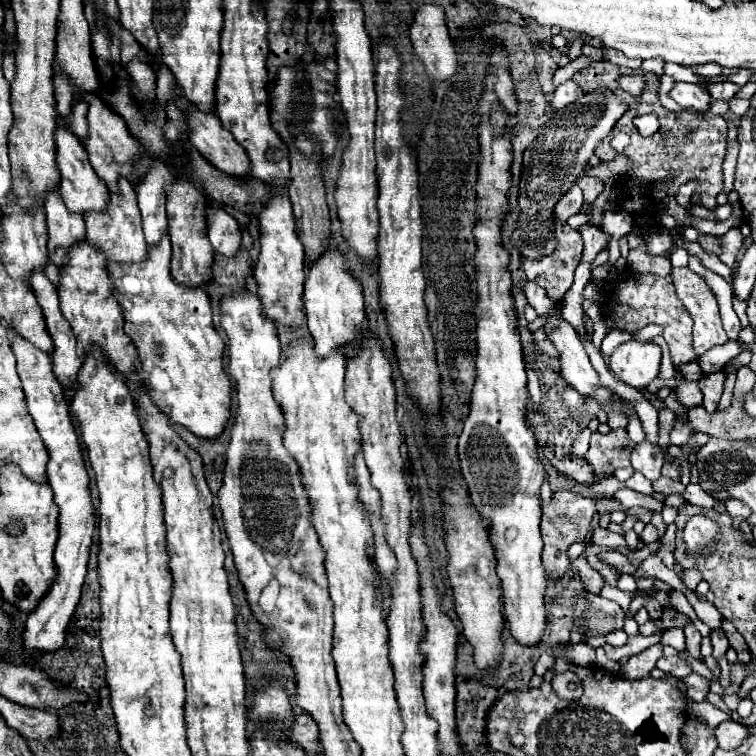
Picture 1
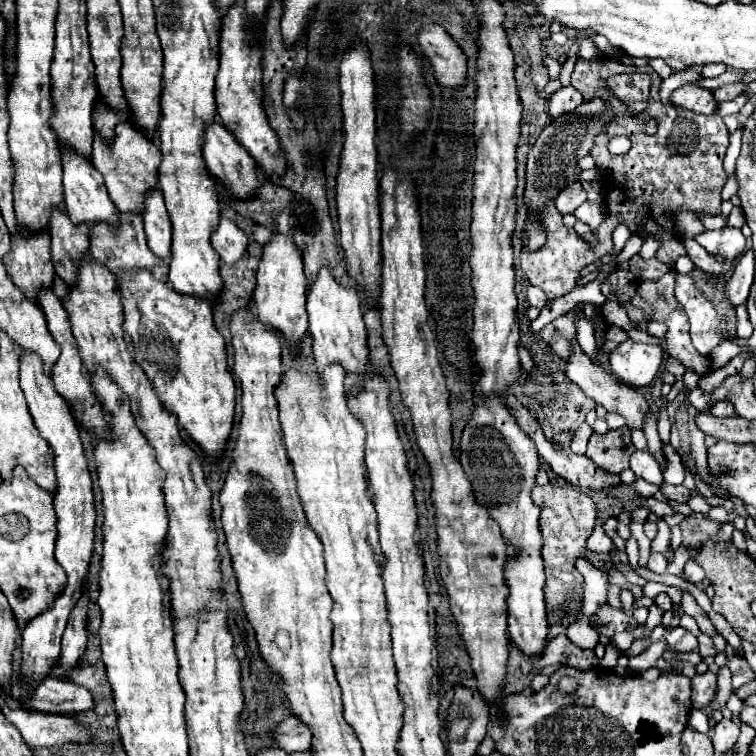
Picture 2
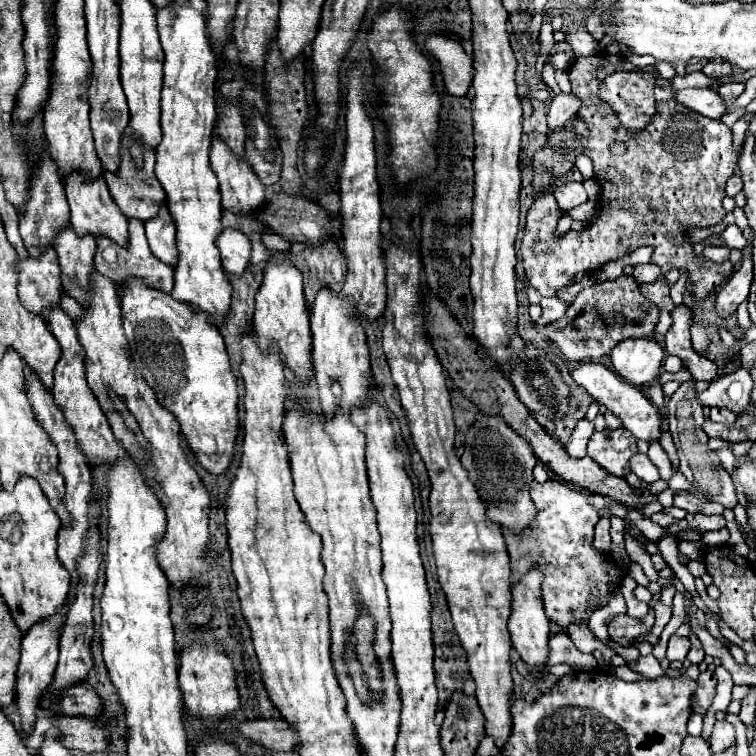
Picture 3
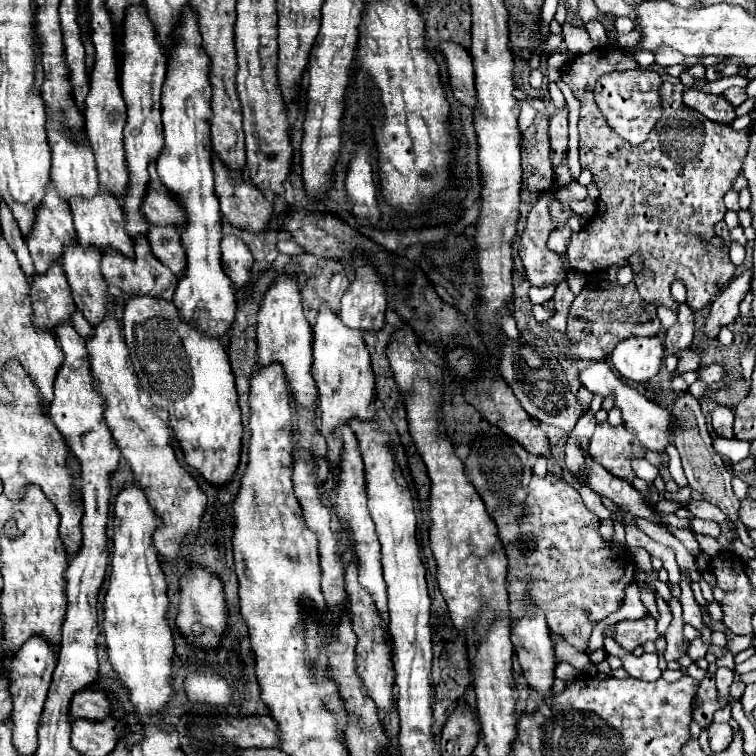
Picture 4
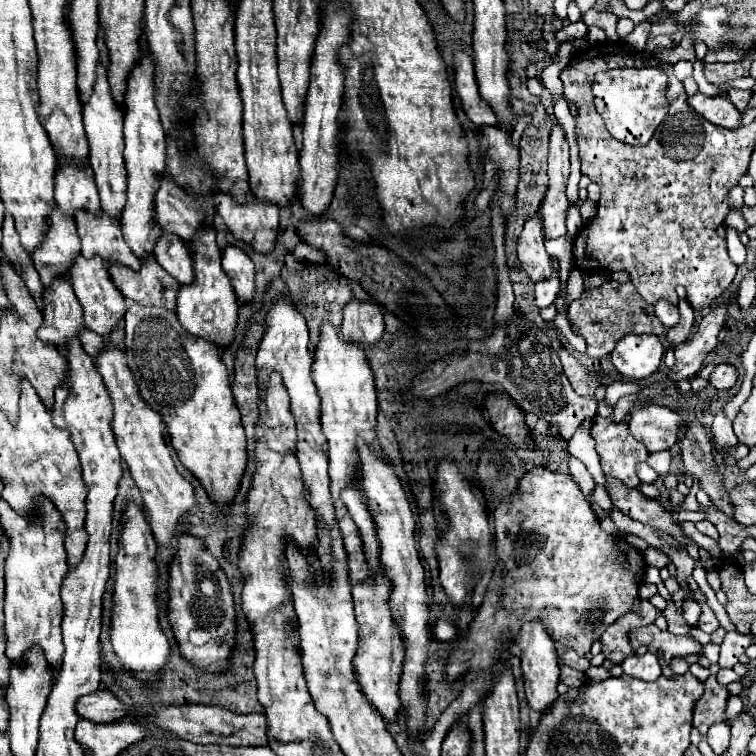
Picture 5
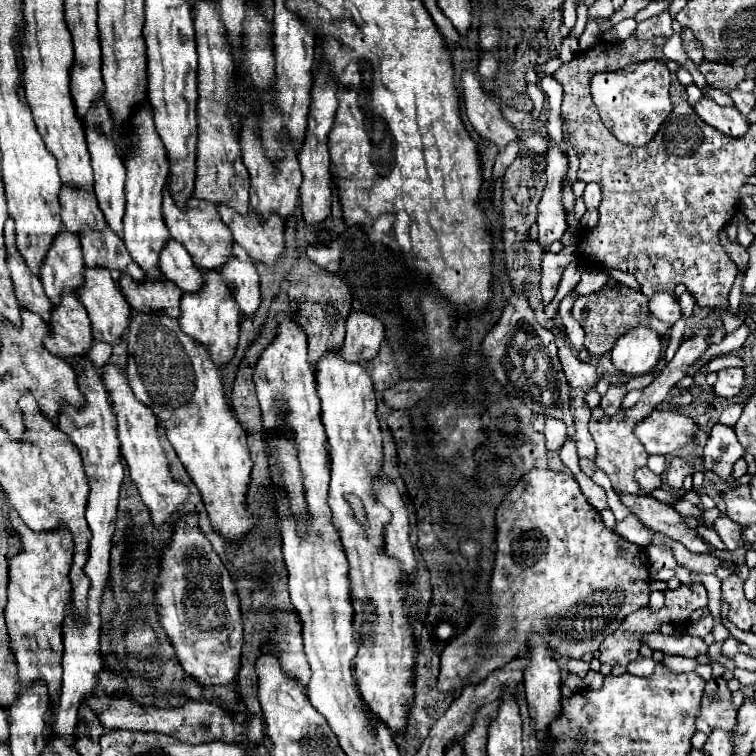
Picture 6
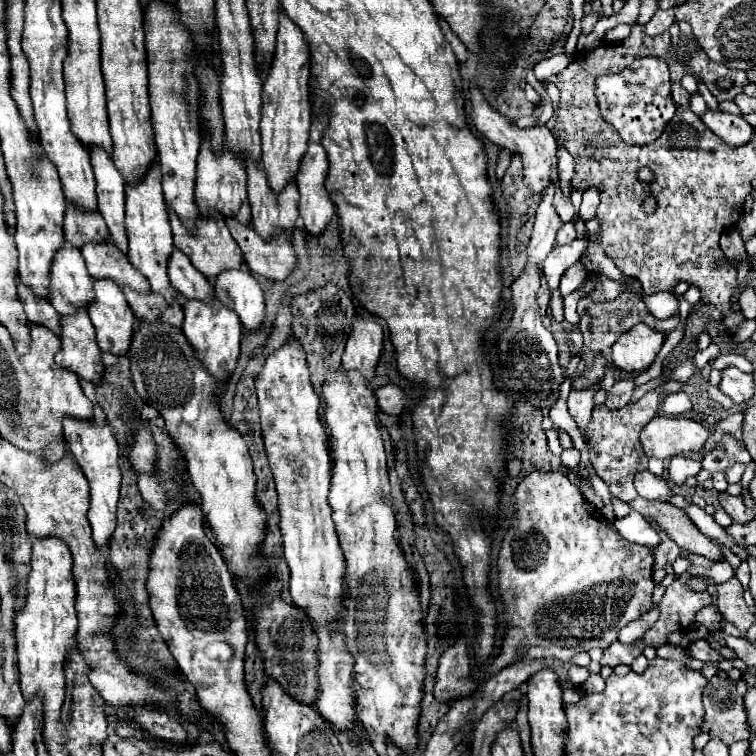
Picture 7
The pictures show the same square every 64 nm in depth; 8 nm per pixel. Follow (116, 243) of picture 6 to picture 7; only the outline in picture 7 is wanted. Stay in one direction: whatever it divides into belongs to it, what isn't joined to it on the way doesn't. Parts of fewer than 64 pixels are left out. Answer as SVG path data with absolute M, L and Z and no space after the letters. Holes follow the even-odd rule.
M90 242L82 248L82 256L86 260L86 268L94 278L112 278L118 286L128 284L138 292L148 292L148 280L140 270L136 270L126 254L112 242Z

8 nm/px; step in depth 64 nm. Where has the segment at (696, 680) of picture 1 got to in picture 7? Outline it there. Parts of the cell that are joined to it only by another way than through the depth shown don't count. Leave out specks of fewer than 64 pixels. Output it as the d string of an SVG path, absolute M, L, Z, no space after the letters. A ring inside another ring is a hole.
M714 676L704 688L704 722L702 732L722 738L726 744L736 740L750 740L752 734L746 726L746 712L742 696L738 696L736 686L728 680Z

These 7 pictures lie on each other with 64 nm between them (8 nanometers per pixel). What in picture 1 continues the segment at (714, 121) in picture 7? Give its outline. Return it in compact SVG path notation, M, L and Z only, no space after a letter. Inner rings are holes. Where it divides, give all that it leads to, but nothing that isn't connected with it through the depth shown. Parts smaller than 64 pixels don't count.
M676 82L670 90L670 98L676 100L686 110L704 112L710 104L710 94L704 86L692 84L692 82Z

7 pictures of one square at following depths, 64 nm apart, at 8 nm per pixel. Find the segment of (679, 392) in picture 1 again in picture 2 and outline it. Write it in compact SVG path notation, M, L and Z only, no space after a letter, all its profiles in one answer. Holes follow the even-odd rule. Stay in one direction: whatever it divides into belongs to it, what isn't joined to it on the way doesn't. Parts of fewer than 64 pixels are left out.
M700 388L688 390L686 398L688 398L688 404L690 404L690 406L694 406L696 410L700 410L700 412L702 412L702 410L706 408L706 404L708 404L708 394L704 394Z

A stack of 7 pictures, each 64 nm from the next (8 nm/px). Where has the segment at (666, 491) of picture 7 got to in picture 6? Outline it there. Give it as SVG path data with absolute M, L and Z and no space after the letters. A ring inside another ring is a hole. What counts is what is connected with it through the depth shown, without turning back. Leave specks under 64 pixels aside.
M648 466L636 470L636 480L638 480L638 484L640 484L642 494L650 494L654 488L660 488L660 486L662 486L662 478L656 476Z

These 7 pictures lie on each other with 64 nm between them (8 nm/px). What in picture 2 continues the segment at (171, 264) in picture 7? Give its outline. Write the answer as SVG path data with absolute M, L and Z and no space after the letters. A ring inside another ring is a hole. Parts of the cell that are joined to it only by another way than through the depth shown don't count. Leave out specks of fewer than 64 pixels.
M158 186L146 192L142 216L144 216L144 230L146 230L150 250L160 258L168 258L172 226L170 226L170 218L164 206L164 196L160 194Z

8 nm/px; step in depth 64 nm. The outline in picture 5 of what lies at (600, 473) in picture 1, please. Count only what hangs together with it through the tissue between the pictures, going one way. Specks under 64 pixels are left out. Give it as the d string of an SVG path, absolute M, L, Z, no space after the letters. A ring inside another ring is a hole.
M594 416L592 420L592 438L596 440L596 452L600 456L600 464L604 474L612 474L614 478L622 480L626 486L636 488L638 480L634 466L636 462L644 462L648 450L642 442L638 442L628 432L628 420L614 422L612 418Z

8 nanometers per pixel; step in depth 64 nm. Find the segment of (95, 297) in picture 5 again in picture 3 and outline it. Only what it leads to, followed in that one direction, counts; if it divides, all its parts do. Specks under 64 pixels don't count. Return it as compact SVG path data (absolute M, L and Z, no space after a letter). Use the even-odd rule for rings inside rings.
M66 226L56 234L54 250L58 254L64 290L76 298L78 304L88 304L88 274L94 266L92 258L96 250L94 236L78 236L70 226Z

